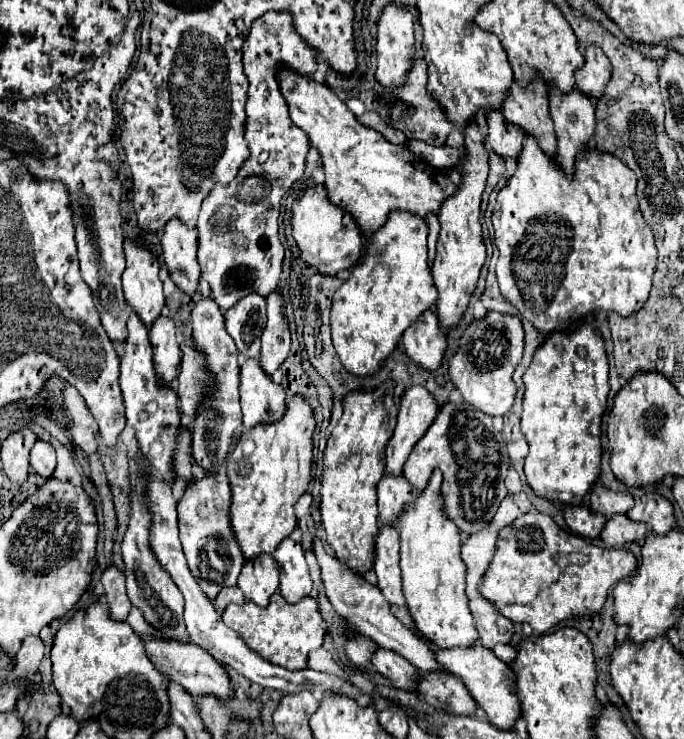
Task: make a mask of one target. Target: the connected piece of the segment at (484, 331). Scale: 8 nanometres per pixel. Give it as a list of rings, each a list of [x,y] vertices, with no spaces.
[[[490,310],[482,320],[472,320],[460,338],[460,346],[450,358],[450,380],[464,400],[488,416],[504,416],[516,396],[512,372],[522,360],[524,328],[518,316]]]

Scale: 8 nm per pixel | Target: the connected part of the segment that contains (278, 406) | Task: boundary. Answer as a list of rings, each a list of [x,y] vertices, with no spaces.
[[[258,358],[244,360],[240,366],[240,398],[246,428],[278,420],[286,406],[284,388],[264,374]]]

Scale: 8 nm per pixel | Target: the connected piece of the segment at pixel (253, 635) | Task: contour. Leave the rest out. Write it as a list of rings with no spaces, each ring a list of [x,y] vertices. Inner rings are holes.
[[[276,592],[266,608],[260,608],[248,600],[244,604],[228,604],[222,612],[222,620],[228,628],[236,630],[244,638],[244,642],[248,642],[250,650],[256,650],[256,654],[260,654],[268,662],[288,670],[306,668],[308,654],[322,646],[326,634],[326,630],[322,628],[318,602],[312,596],[302,598],[298,604],[288,604]]]

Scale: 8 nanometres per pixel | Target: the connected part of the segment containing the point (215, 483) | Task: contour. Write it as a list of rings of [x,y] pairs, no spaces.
[[[216,472],[196,478],[192,486],[186,486],[178,502],[180,542],[188,558],[192,576],[210,600],[214,600],[224,586],[236,586],[236,578],[244,564],[240,546],[236,546],[236,538],[232,538],[232,524],[228,522],[230,500],[232,490],[228,486],[228,476],[224,472]]]

